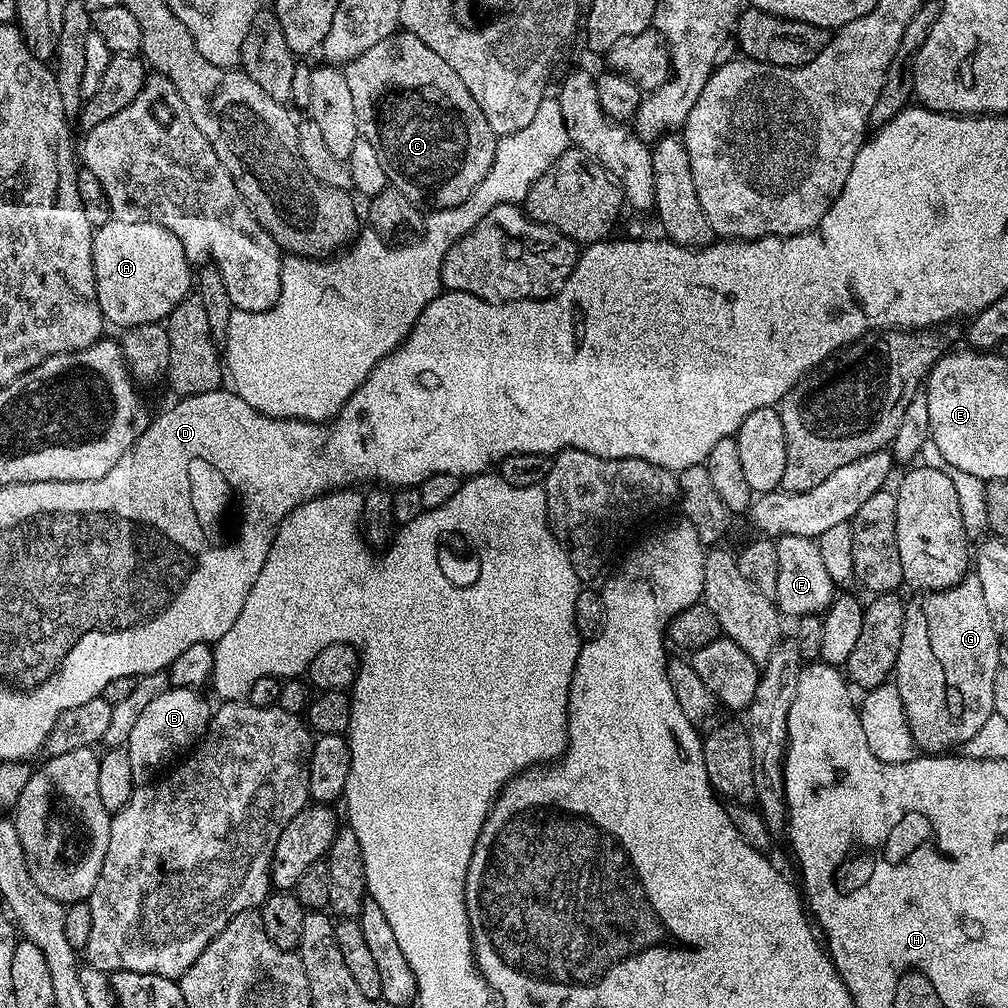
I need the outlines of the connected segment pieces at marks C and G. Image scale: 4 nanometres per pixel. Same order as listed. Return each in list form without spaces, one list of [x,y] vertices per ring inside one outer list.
[[[398,30],[390,38],[382,38],[378,46],[370,46],[366,54],[343,65],[346,83],[354,101],[354,118],[358,118],[360,138],[370,142],[381,158],[387,183],[397,188],[410,202],[424,210],[453,208],[486,178],[496,157],[497,137],[486,122],[486,114],[474,102],[474,94],[466,90],[466,82],[458,78],[454,66],[440,57],[413,32]]]
[[[969,574],[946,588],[935,592],[920,592],[907,601],[902,626],[902,646],[898,650],[894,682],[902,698],[904,713],[912,731],[913,745],[924,754],[944,754],[959,749],[993,713],[993,683],[997,668],[1001,667],[1002,641],[990,622],[990,610],[982,586],[975,574]]]

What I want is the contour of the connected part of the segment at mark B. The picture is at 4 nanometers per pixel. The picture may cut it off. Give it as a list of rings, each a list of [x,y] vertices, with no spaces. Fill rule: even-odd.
[[[169,687],[168,691],[158,694],[158,698],[154,698],[154,702],[142,710],[142,714],[138,714],[138,722],[134,722],[134,730],[130,730],[126,745],[133,785],[155,781],[177,759],[175,756],[179,752],[187,753],[193,745],[204,739],[213,713],[213,709],[208,708],[204,701],[204,694],[195,688]]]

